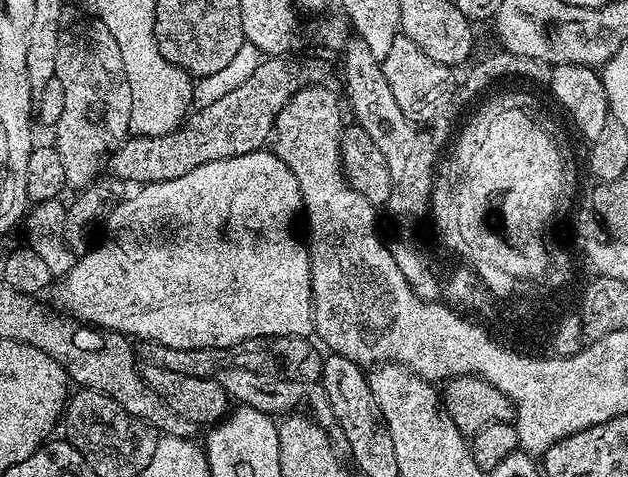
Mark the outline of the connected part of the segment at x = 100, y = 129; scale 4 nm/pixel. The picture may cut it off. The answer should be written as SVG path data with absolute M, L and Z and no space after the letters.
M92 18L69 30L61 35L56 55L55 77L64 88L64 112L52 127L52 142L62 153L66 186L80 191L95 185L94 177L104 170L108 156L131 137L132 88L128 88L120 44L102 19Z

